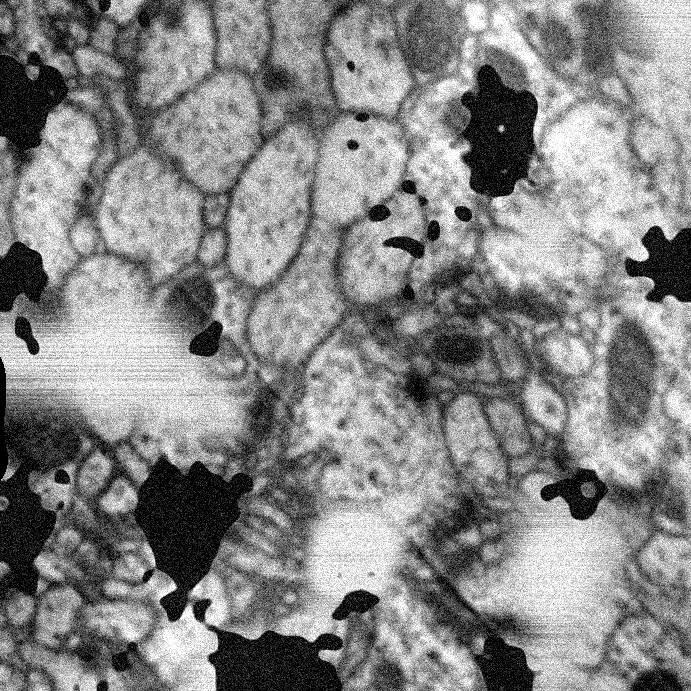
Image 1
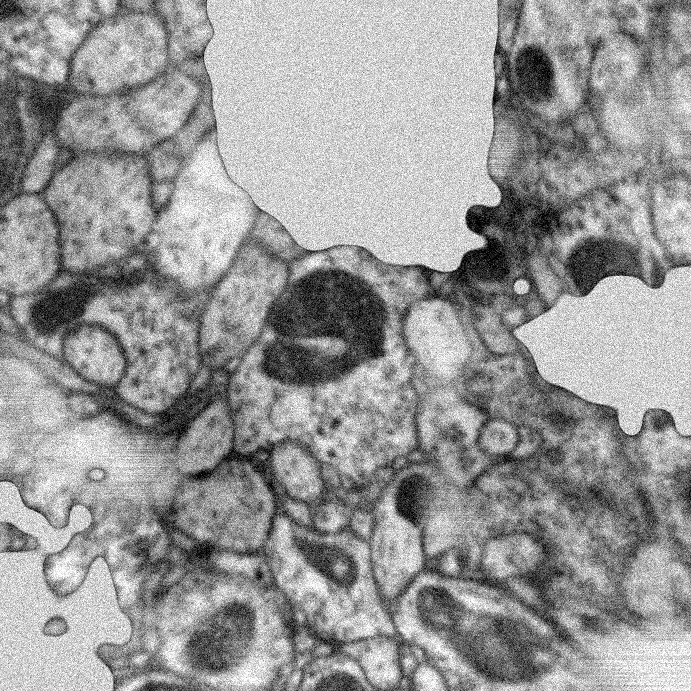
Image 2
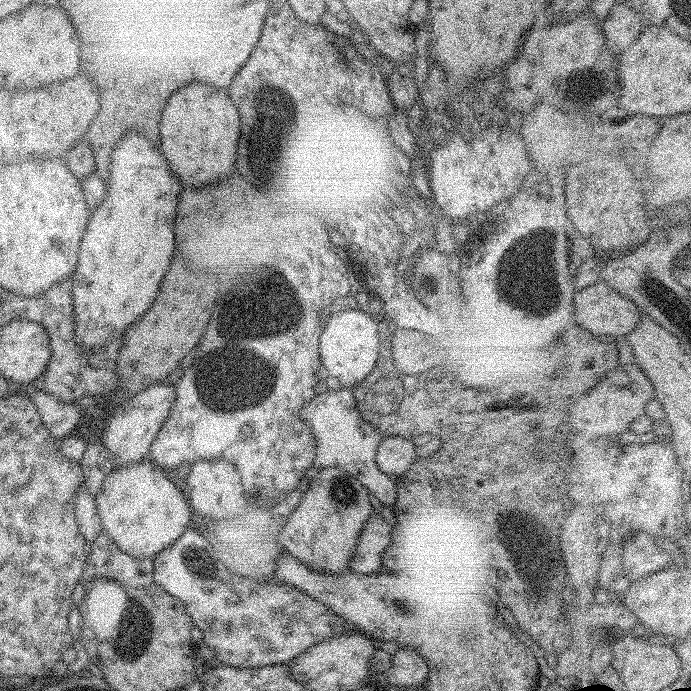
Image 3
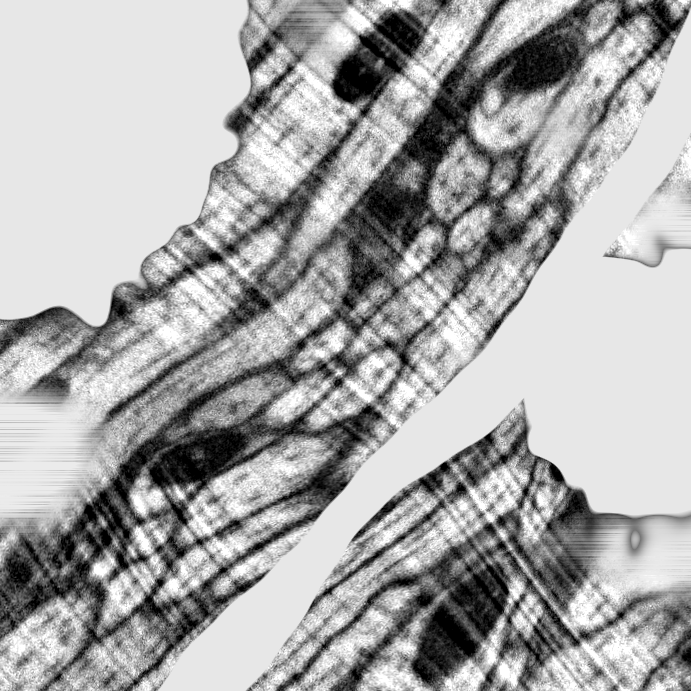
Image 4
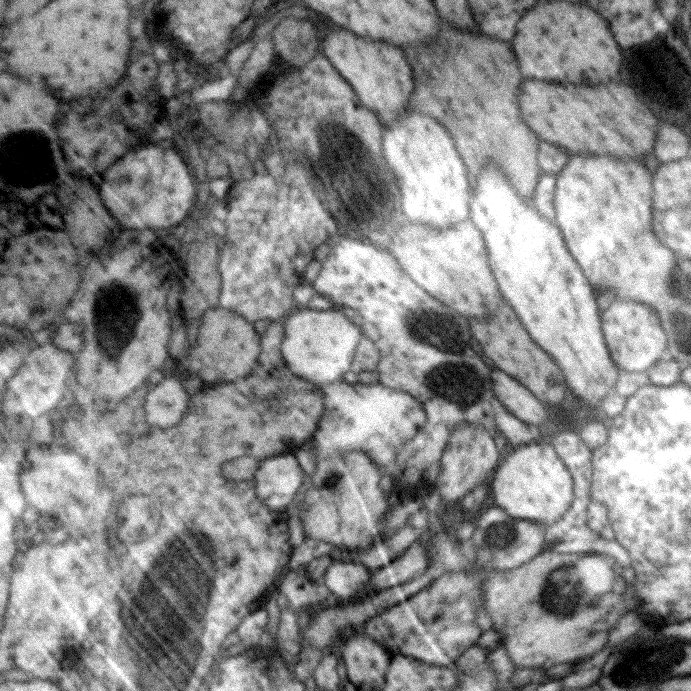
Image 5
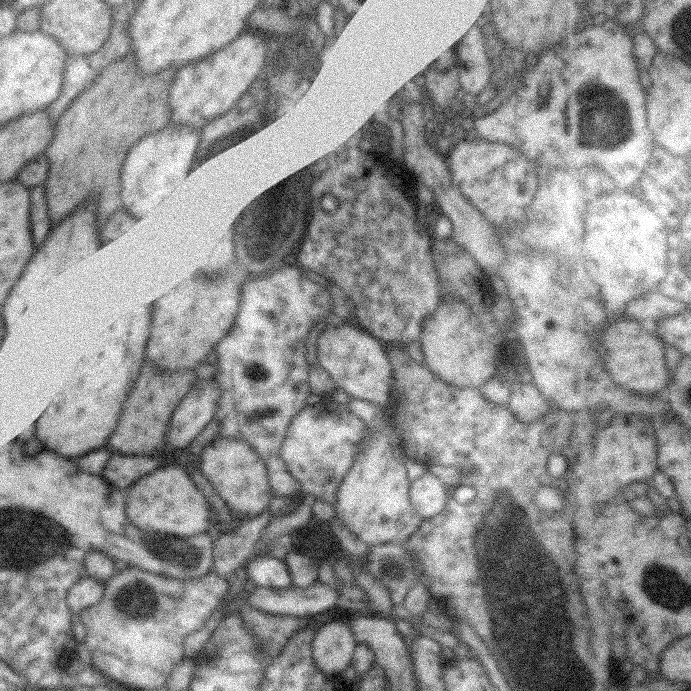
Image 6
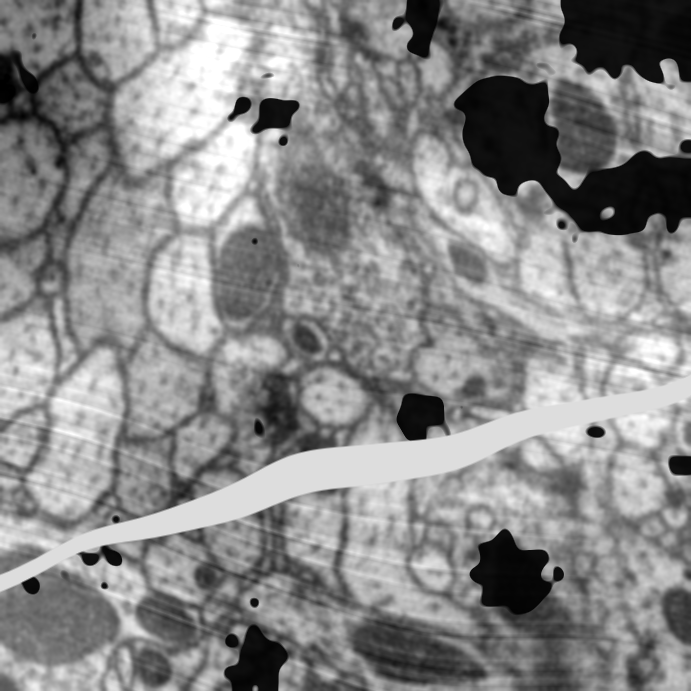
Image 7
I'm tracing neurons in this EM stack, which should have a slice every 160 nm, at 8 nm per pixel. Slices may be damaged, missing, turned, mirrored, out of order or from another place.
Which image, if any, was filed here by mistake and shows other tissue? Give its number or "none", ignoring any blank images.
4

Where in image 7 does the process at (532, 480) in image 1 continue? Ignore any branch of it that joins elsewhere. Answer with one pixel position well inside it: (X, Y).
(431, 567)

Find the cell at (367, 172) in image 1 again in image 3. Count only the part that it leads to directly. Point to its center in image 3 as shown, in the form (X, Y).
(197, 130)

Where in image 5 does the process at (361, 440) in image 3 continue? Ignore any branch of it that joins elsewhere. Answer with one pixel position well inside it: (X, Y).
(378, 417)

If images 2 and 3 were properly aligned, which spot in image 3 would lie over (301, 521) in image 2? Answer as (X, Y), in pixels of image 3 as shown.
(210, 548)

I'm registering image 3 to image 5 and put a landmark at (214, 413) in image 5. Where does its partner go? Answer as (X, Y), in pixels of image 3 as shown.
(438, 394)

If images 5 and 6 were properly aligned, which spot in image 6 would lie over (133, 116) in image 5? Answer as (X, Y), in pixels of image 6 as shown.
(498, 108)

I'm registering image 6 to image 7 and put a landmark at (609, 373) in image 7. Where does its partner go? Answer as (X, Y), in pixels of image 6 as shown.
(620, 347)

